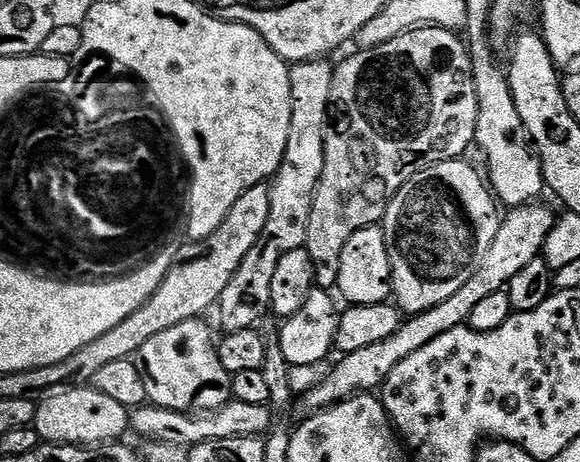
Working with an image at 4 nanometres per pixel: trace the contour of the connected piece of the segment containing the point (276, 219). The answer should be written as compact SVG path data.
M327 58L307 59L305 63L294 63L289 66L290 73L290 133L286 141L286 153L280 162L280 168L270 180L270 217L262 237L246 253L238 273L230 277L226 293L222 293L218 304L220 323L225 332L251 331L256 322L272 306L270 301L270 284L274 281L274 268L278 261L294 249L304 247L306 229L310 225L310 209L316 196L316 186L322 177L322 165L326 161L324 148L324 128L328 125L328 102L332 84L333 64Z

